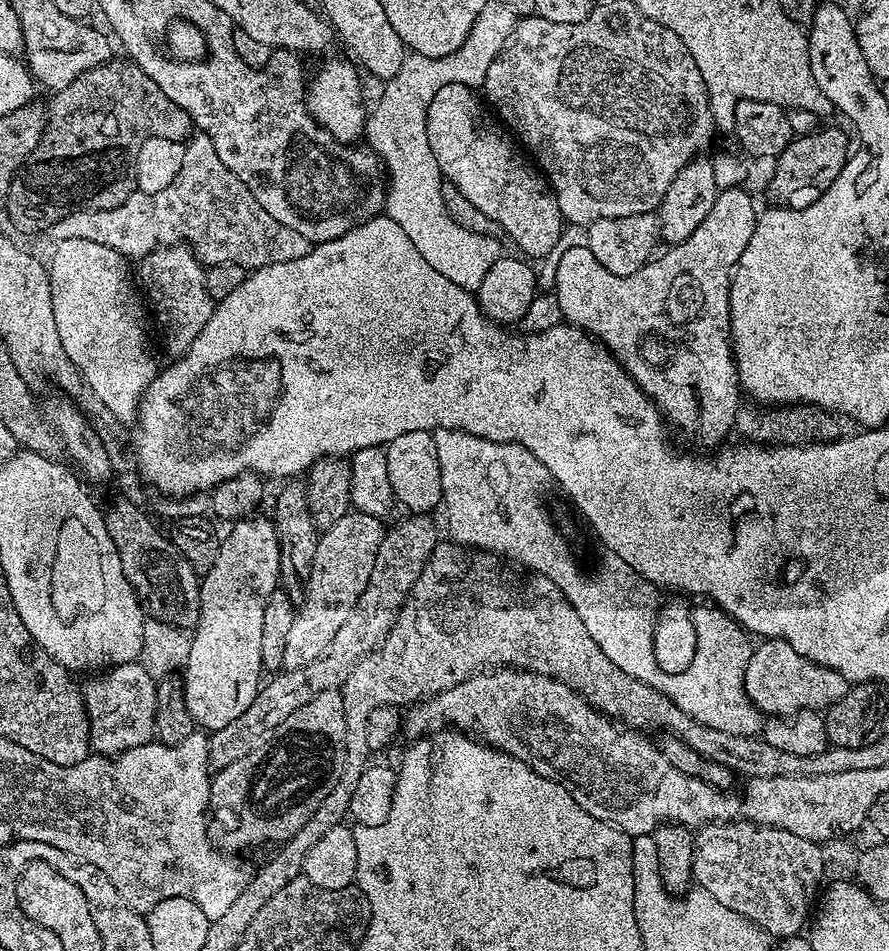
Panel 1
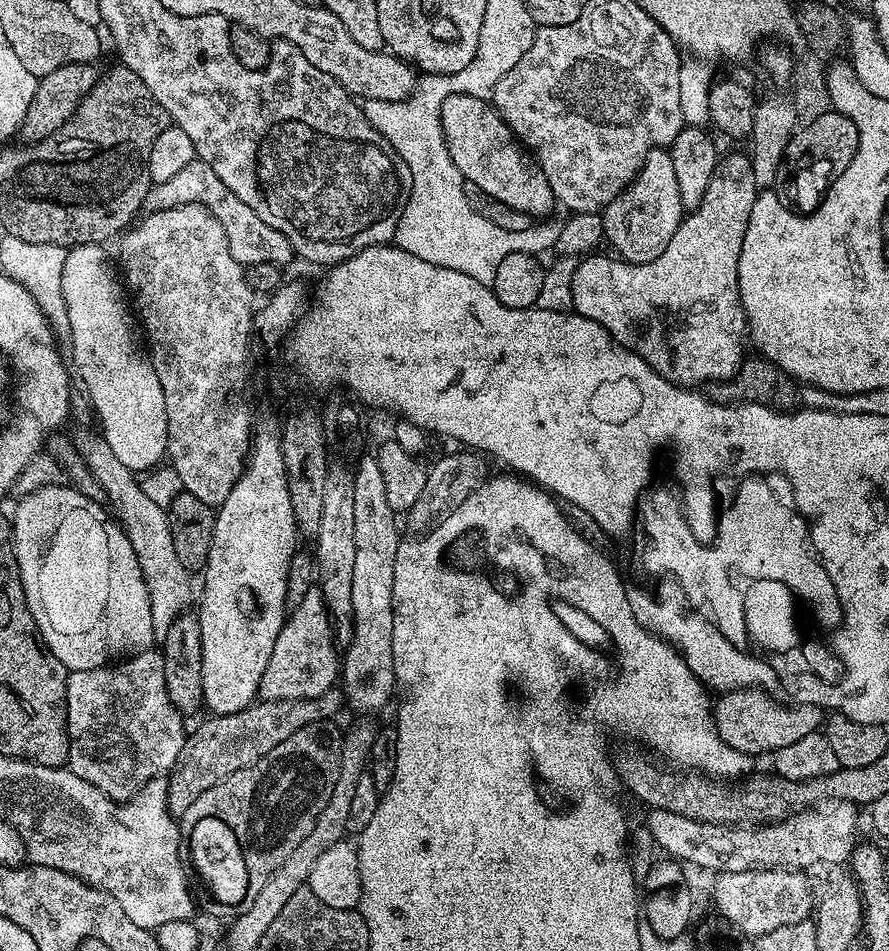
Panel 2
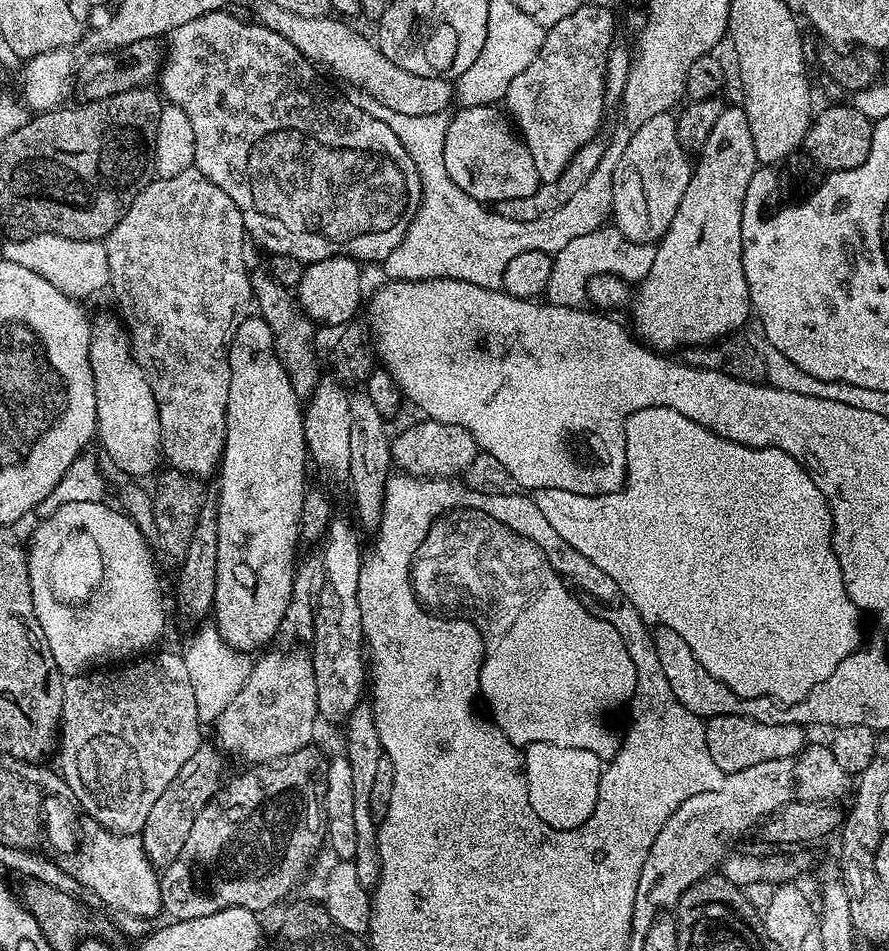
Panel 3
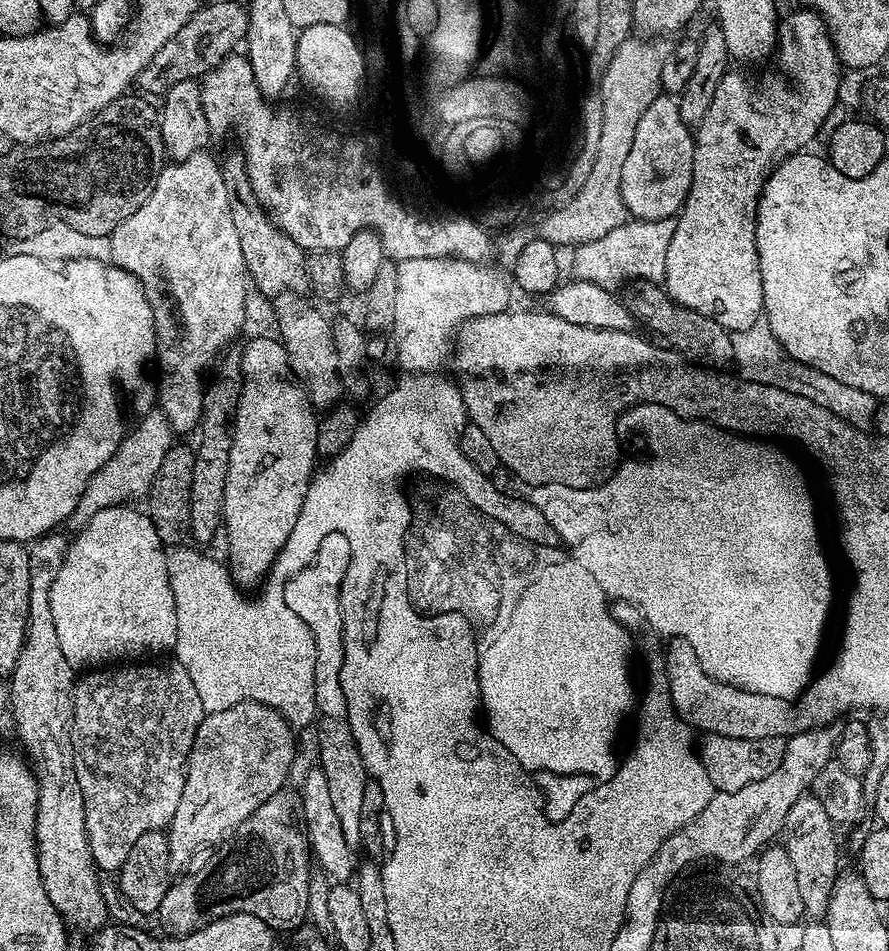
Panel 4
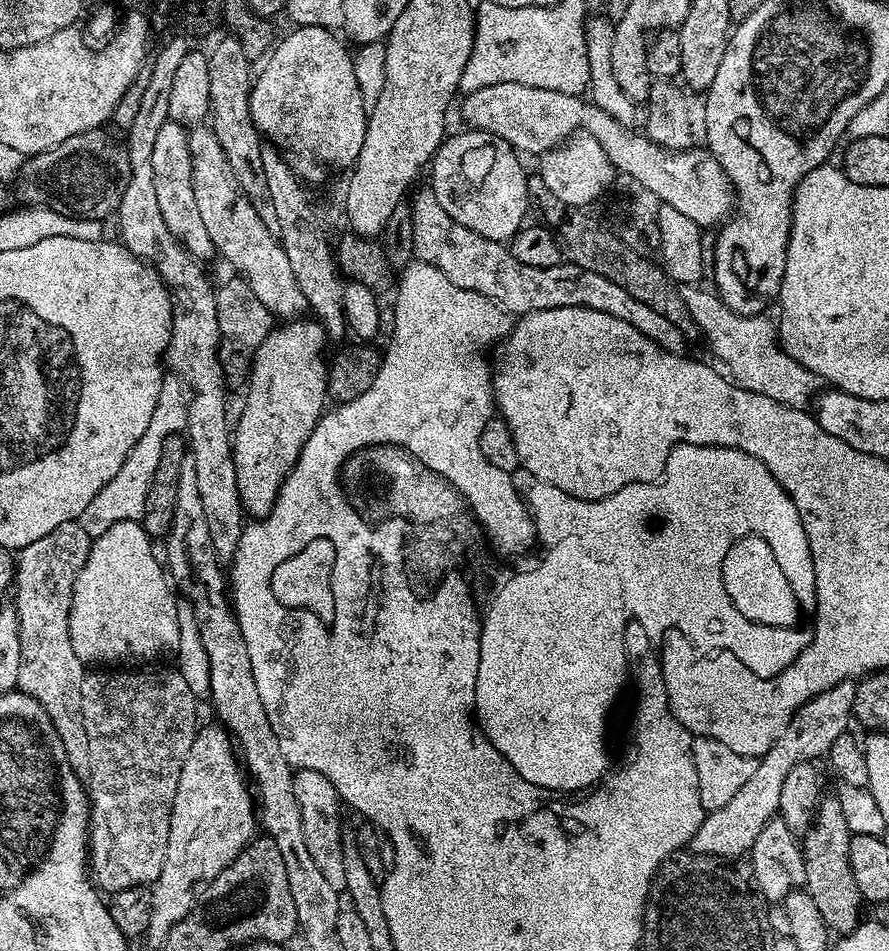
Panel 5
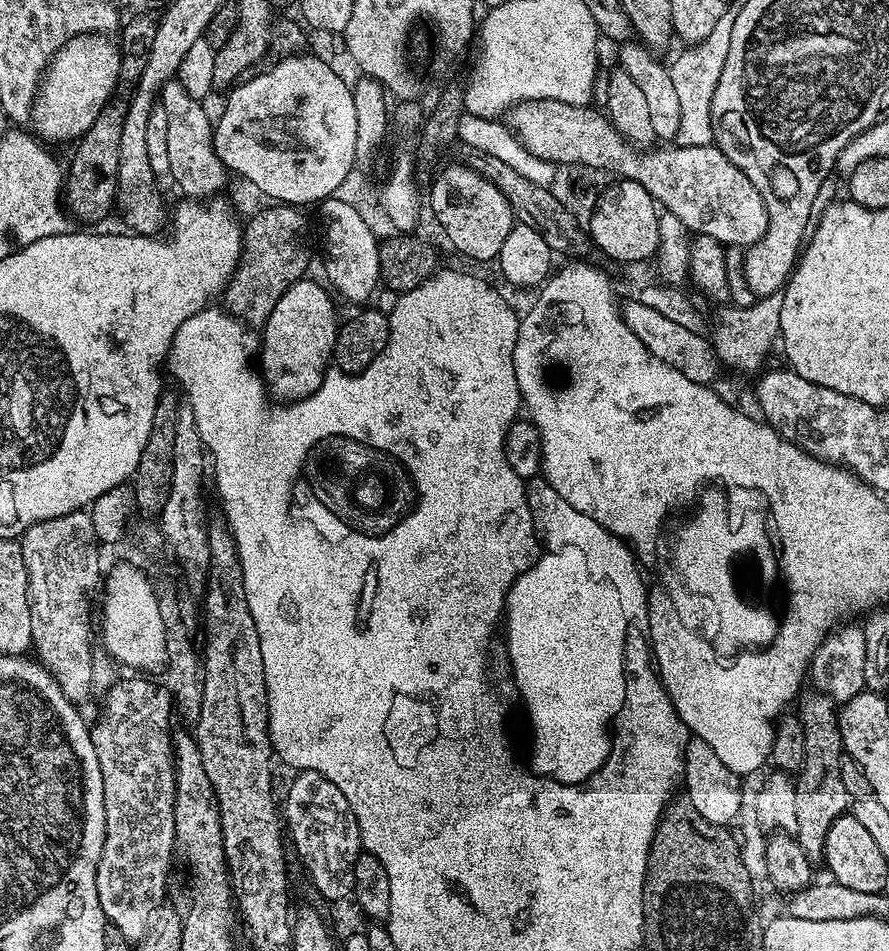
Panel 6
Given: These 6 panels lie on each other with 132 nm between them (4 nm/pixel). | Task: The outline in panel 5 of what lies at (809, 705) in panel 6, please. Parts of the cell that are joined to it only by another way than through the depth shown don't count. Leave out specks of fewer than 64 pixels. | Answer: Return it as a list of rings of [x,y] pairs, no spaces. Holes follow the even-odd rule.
[[[825,795],[816,808],[816,814],[806,832],[802,836],[802,851],[806,878],[804,888],[814,898],[818,910],[822,910],[822,918],[829,929],[836,934],[847,934],[854,931],[861,923],[860,904],[862,897],[858,890],[858,882],[854,882],[854,870],[850,866],[850,842],[853,832],[846,826],[846,818],[842,815],[842,806],[835,795]]]

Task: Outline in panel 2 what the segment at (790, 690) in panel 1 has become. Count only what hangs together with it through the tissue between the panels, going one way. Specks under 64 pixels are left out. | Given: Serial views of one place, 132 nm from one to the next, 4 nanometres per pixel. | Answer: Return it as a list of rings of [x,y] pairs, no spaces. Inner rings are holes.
[[[738,688],[735,696],[728,696],[720,704],[720,730],[727,737],[730,747],[746,752],[753,758],[759,757],[759,752],[771,754],[782,746],[791,746],[798,738],[806,738],[806,734],[821,731],[826,720],[823,712],[816,704],[808,702],[781,702],[768,692],[756,688]]]

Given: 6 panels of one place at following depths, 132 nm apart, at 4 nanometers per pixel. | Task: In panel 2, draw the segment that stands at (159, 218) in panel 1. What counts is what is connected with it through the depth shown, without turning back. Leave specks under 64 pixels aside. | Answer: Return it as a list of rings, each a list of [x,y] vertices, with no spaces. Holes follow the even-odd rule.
[[[199,158],[192,160],[190,166],[185,166],[179,174],[174,174],[170,182],[162,182],[149,189],[149,192],[146,192],[146,204],[149,209],[200,204],[208,210],[222,224],[222,230],[226,230],[230,254],[234,254],[236,261],[242,265],[270,262],[287,266],[294,260],[294,253],[286,236],[274,230],[274,226],[266,226],[266,222],[262,222],[262,218],[258,218],[258,214],[254,214],[254,210],[250,210],[246,202],[234,198],[226,182],[222,182],[222,178],[218,178],[218,174],[214,174],[214,170],[210,170],[210,166]]]

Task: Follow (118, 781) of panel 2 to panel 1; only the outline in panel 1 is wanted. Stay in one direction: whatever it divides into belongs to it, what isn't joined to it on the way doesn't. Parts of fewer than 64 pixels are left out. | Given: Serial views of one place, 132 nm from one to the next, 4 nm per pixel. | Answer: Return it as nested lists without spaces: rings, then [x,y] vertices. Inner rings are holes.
[[[139,662],[117,664],[101,671],[93,680],[83,681],[84,705],[88,715],[88,743],[93,753],[102,756],[117,756],[127,748],[137,748],[149,743],[154,736],[154,710],[156,709],[156,680]]]

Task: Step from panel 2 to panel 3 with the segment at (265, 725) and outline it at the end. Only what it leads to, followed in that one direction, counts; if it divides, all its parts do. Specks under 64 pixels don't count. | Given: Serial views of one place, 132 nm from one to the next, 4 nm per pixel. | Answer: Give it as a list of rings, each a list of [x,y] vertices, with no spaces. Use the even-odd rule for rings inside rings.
[[[201,743],[200,748],[194,750],[194,758],[190,758],[190,762],[182,766],[178,778],[174,778],[174,782],[170,782],[170,786],[162,790],[162,798],[158,798],[158,802],[154,802],[154,807],[150,809],[150,814],[146,814],[142,839],[144,848],[157,869],[167,869],[168,865],[178,858],[178,854],[182,854],[182,846],[186,846],[186,838],[190,838],[194,820],[217,795],[221,787],[220,775],[224,772],[223,758],[225,759],[221,749],[215,743]]]

